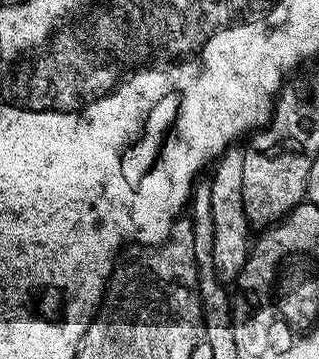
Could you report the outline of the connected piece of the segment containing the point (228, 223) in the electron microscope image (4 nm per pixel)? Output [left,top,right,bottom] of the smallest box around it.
[210,155,251,282]

